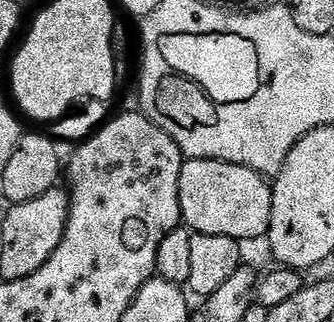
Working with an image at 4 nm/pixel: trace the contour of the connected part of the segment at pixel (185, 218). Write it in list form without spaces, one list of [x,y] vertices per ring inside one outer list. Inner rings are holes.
[[[193,156],[181,163],[179,204],[181,221],[192,233],[227,236],[248,244],[252,238],[264,239],[269,233],[273,187],[266,175],[251,168]]]

